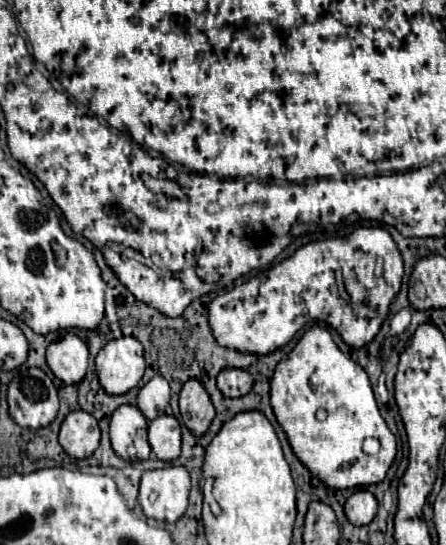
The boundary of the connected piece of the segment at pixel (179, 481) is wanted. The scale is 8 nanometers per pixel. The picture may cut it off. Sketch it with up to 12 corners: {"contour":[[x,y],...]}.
{"contour":[[183,466],[143,472],[145,516],[177,522],[191,480]]}

